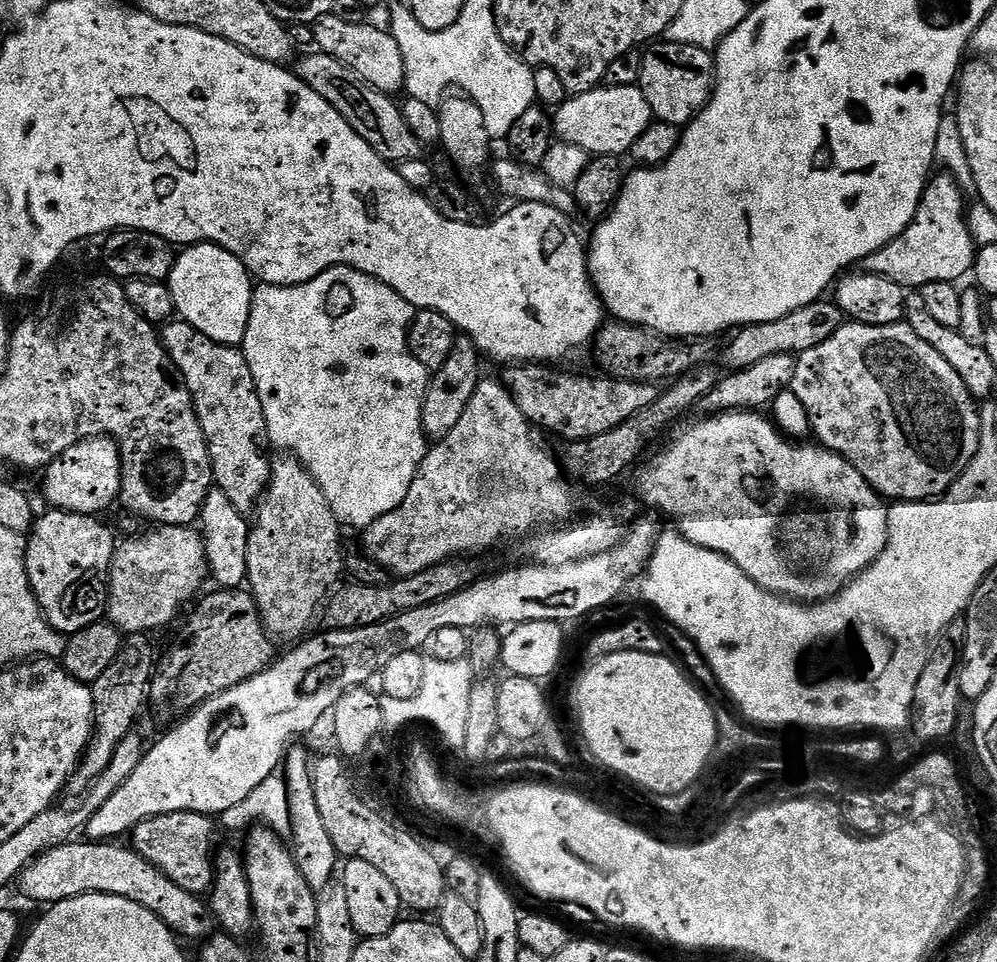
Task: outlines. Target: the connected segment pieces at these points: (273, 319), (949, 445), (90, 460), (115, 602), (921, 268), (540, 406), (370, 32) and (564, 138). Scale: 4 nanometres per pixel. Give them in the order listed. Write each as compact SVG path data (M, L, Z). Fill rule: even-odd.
M331 268L318 278L305 284L294 286L278 286L277 284L260 284L252 293L252 309L250 322L246 326L242 351L250 366L250 374L254 374L254 386L258 386L258 398L262 398L262 414L266 414L268 439L280 450L287 450L302 463L309 474L316 480L341 525L357 530L369 528L382 514L390 514L398 506L402 506L402 498L406 498L406 490L410 490L410 482L414 482L414 474L424 461L430 447L430 440L425 435L422 424L424 396L427 394L430 373L422 362L410 354L408 331L415 318L417 309L412 307L406 298L402 298L390 286L386 286L378 278L370 274L362 274L353 268Z
M845 322L822 346L814 346L814 350L796 356L790 391L798 394L802 406L806 406L811 435L823 447L846 458L888 502L943 496L966 466L970 466L980 445L980 413L977 401L966 390L966 382L962 382L954 366L950 366L934 346L926 346L906 322L890 326Z
M95 436L70 446L54 463L43 469L44 496L53 509L77 512L83 516L104 514L108 507L120 499L122 466L120 448L109 436Z
M156 526L151 529L153 532L148 532L145 536L136 536L133 540L128 540L119 545L112 559L112 569L108 571L108 610L106 613L107 619L115 624L124 634L152 634L155 633L155 628L164 628L176 615L180 612L180 607L199 590L204 584L204 579L207 581L210 576L208 567L208 555L204 549L204 538L195 527L192 526Z
M941 175L929 179L910 226L885 248L867 256L862 262L863 271L890 278L905 290L919 290L926 283L960 282L964 275L971 273L978 244L972 241L964 217L966 193L952 175Z
M514 364L503 369L502 382L508 387L508 393L518 402L518 408L526 418L531 420L537 429L545 428L556 436L561 436L564 442L589 440L595 436L606 434L614 430L619 424L625 424L631 416L639 416L642 409L656 401L658 388L652 382L633 382L631 380L617 380L600 378L595 380L592 376L575 376L572 372L559 372L556 366L543 364Z
M331 14L316 20L313 25L315 47L355 70L371 88L388 95L399 93L405 82L405 63L400 59L396 39L389 31L371 28L368 22L345 22Z
M613 84L592 88L586 94L568 96L565 104L552 116L552 131L561 144L582 146L592 158L621 158L631 153L634 142L654 122L650 102L635 84L614 86Z

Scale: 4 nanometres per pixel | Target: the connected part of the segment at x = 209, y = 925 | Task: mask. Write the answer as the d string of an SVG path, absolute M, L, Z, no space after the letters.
M69 842L59 844L36 857L25 866L18 877L18 888L28 900L37 900L43 906L66 902L70 898L106 894L138 902L150 910L170 931L185 941L203 941L213 935L212 909L201 897L174 886L158 866L150 866L142 854L120 842Z

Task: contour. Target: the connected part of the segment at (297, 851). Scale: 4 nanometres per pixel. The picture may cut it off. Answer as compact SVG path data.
M294 744L289 748L282 765L282 777L287 784L292 853L296 865L302 870L312 892L319 894L331 885L334 870L336 868L337 871L338 868L338 857L336 847L330 840L330 834L327 833L326 826L323 825L322 814L318 811L312 780L312 756L311 754L309 756L304 747Z

